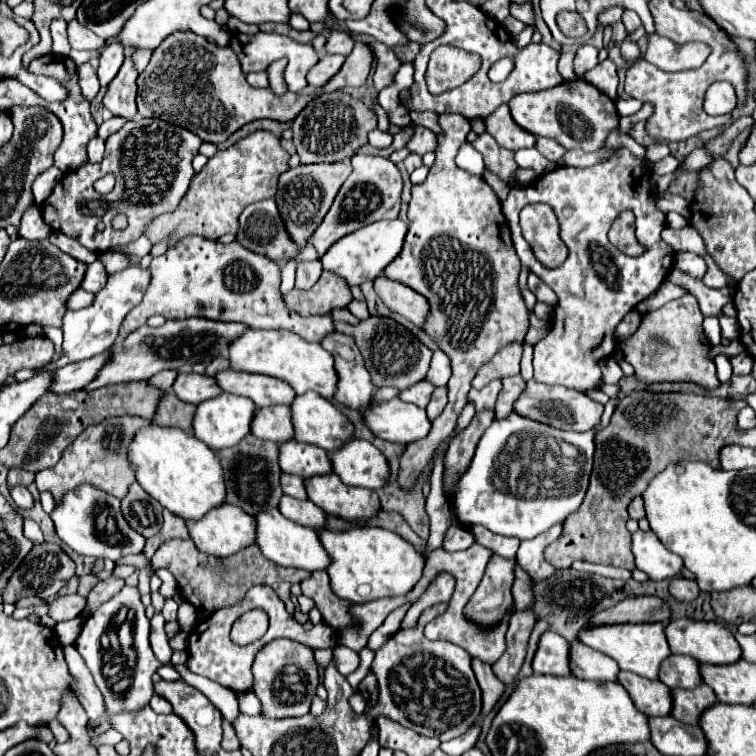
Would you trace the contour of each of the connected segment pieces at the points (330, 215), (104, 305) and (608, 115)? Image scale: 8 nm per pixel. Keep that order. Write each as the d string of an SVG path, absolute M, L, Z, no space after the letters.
M353 156L353 172L341 186L339 194L335 196L333 206L325 214L323 222L317 230L307 238L307 244L313 244L319 258L343 236L385 218L395 218L401 208L401 174L397 166L389 158L377 156Z
M129 266L123 272L109 274L107 286L99 294L95 294L95 302L89 308L67 310L67 314L63 316L63 350L65 350L65 356L61 360L57 360L55 366L79 362L79 360L91 358L91 356L101 354L103 350L111 348L117 340L117 332L119 332L123 318L127 316L129 310L133 310L141 302L145 290L147 290L147 282L149 282L147 270L143 270L139 266Z
M583 80L563 82L555 88L543 90L543 92L531 92L531 94L517 94L509 102L513 120L529 130L535 136L547 136L561 142L561 146L567 146L567 150L585 150L595 152L605 146L607 136L619 126L619 112L615 108L615 102L599 92L593 84L587 84Z

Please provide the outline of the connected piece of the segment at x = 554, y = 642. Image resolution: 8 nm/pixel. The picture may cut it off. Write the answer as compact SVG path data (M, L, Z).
M545 632L539 640L537 654L533 658L533 670L537 674L571 676L571 644L555 632Z

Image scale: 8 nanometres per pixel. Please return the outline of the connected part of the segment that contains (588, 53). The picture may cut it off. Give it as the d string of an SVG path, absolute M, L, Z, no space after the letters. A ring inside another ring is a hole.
M591 44L579 46L579 50L575 54L575 74L583 74L583 72L595 68L597 64L599 64L597 62L597 48Z

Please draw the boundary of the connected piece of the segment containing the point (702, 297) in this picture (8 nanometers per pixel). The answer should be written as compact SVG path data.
M673 270L673 272L671 272L671 282L685 286L693 296L697 296L699 306L701 306L701 312L703 312L705 316L715 316L715 318L723 316L721 308L723 308L723 304L727 304L727 302L731 300L731 296L733 296L733 290L729 290L729 288L713 290L713 288L705 286L703 282L695 280L695 278L689 278L687 274L683 274L683 272L679 272L679 270Z

